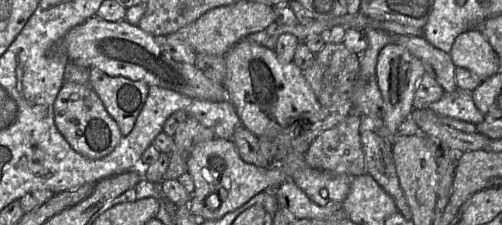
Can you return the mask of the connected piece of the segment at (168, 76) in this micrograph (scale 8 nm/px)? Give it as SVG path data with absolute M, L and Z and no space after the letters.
M93 16L72 28L62 39L69 61L88 69L98 69L108 76L123 76L174 90L192 98L230 101L224 85L210 80L193 64L175 61L162 48L158 38L125 19L110 22Z

